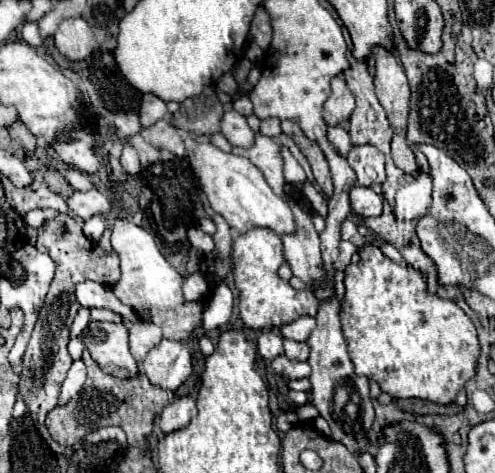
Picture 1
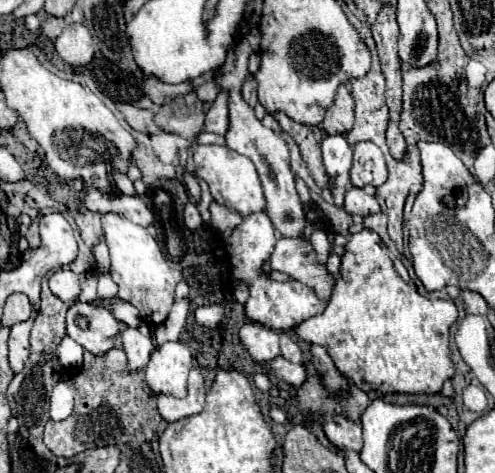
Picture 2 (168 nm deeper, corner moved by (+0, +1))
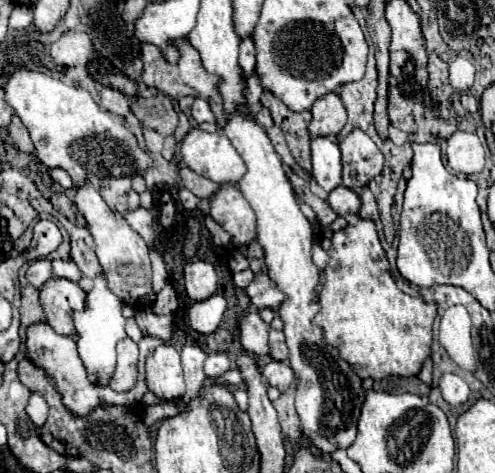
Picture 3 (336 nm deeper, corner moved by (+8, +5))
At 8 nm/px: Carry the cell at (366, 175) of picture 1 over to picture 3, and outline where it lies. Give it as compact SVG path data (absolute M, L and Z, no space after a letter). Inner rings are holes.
M354 129L340 141L342 151L342 185L348 189L358 191L360 187L368 185L384 165L384 157L374 141L360 129Z

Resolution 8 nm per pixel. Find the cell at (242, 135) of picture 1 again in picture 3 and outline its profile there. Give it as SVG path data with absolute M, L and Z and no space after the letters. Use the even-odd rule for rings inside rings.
M196 99L196 101L194 101L194 105L192 105L192 117L194 117L196 123L204 123L204 121L214 123L212 109L210 109L208 101L204 101L204 99Z

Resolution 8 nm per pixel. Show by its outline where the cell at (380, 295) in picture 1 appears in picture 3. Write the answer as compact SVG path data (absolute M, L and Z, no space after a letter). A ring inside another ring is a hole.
M360 219L358 225L336 231L328 255L330 261L324 269L326 283L320 293L320 311L314 317L314 325L322 329L324 343L338 349L340 357L350 363L360 379L380 381L392 375L418 375L422 363L432 353L436 303L426 303L396 287L372 221Z

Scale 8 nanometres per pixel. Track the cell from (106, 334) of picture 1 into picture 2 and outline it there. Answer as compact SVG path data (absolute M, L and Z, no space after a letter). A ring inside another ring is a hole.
M72 303L66 313L66 333L86 351L102 355L120 345L120 325L100 303Z

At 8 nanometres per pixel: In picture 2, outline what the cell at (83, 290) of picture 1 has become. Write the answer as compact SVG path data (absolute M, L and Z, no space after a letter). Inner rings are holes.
M58 269L50 281L48 281L48 287L50 291L60 297L64 303L74 303L80 295L80 283L78 283L78 277L72 273L72 271L66 271L66 269Z

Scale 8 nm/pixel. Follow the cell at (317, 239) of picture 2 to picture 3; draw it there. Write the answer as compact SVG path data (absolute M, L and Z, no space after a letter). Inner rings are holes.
M314 243L314 245L312 245L312 257L314 257L314 265L316 265L318 269L324 269L324 267L326 267L326 263L328 263L328 253L320 247L320 243Z

